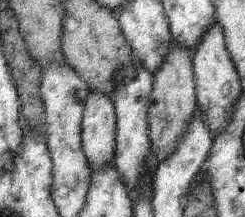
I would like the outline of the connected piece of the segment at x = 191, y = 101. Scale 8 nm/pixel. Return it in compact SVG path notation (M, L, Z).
M174 40L173 48L165 64L154 74L155 84L151 94L148 122L151 148L153 152L156 152L156 158L162 163L166 162L168 156L174 154L179 148L179 143L187 134L193 121L193 115L196 114L195 73L192 54Z

